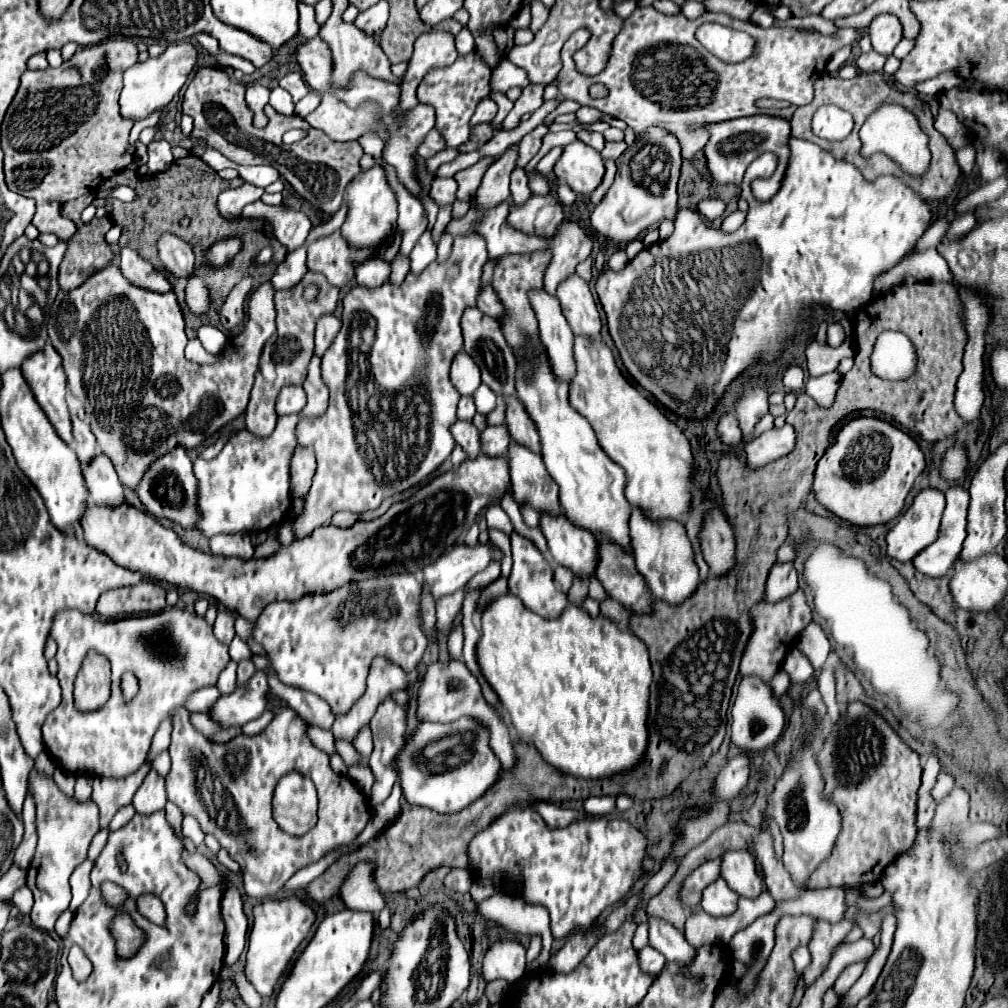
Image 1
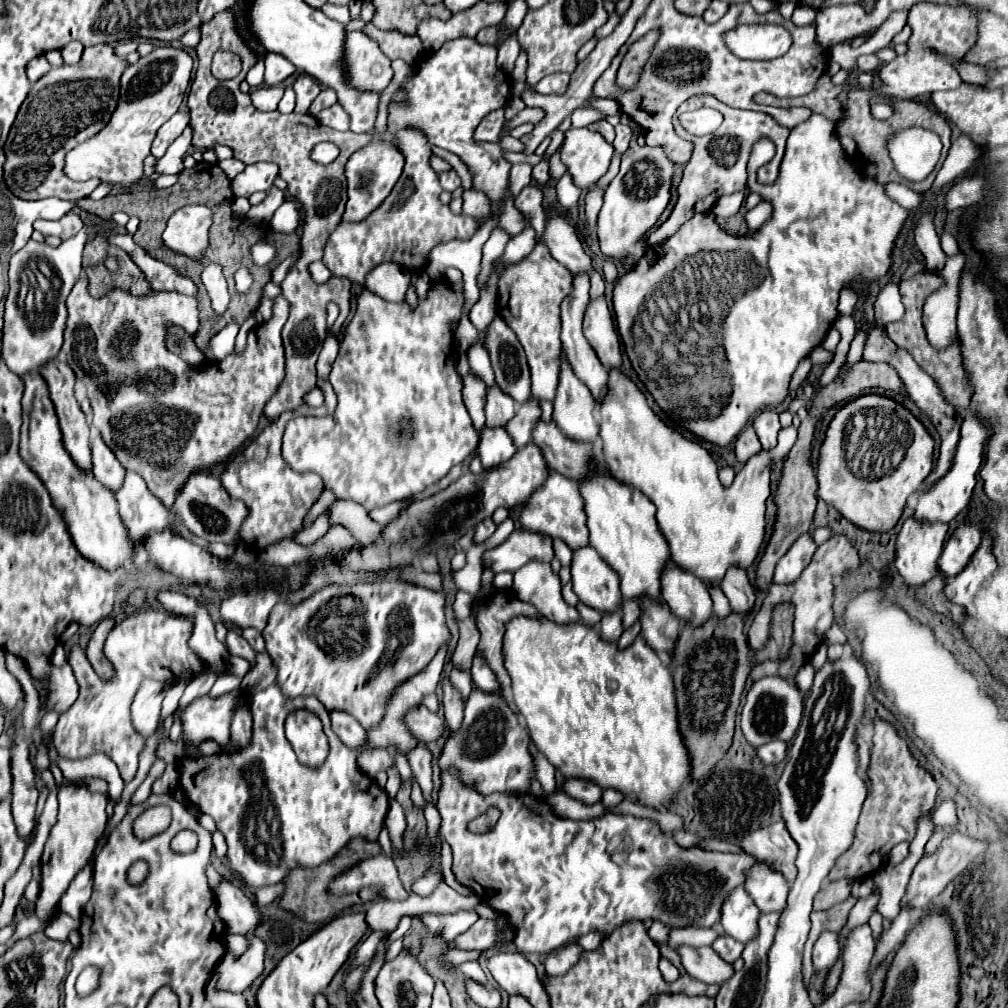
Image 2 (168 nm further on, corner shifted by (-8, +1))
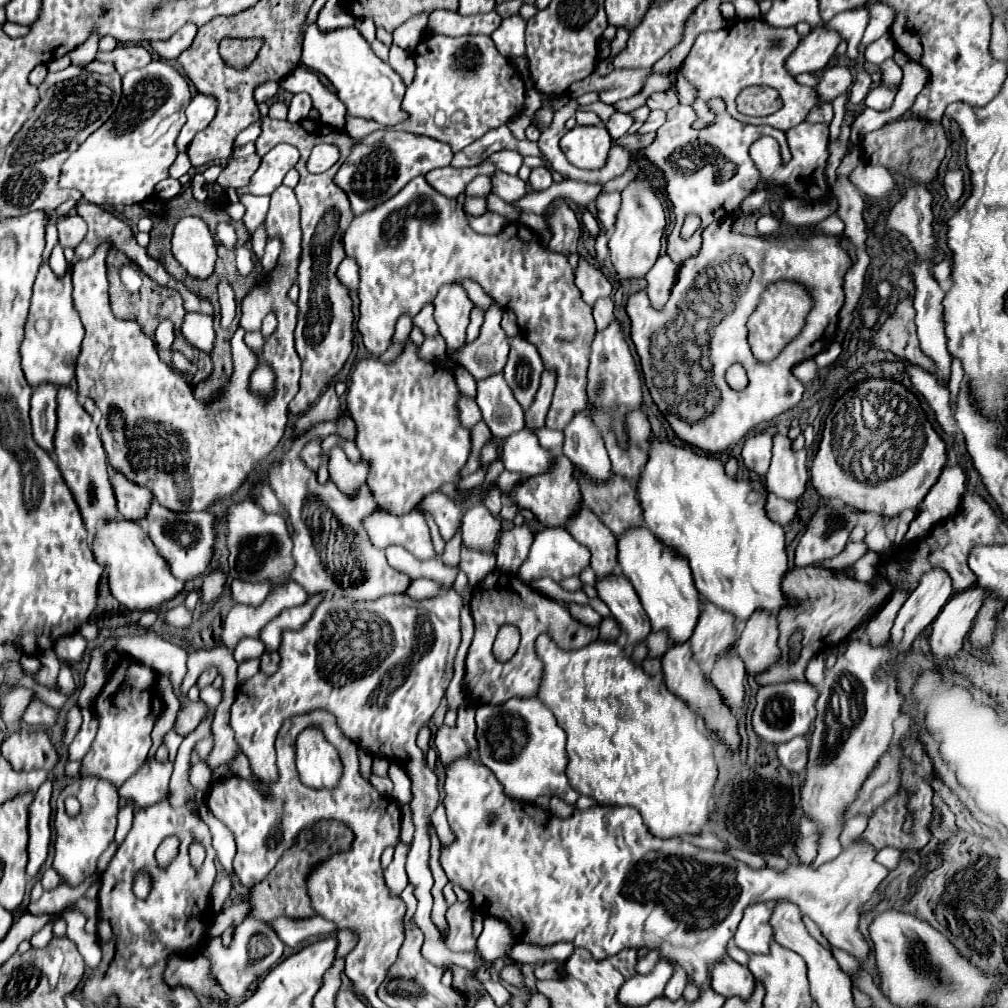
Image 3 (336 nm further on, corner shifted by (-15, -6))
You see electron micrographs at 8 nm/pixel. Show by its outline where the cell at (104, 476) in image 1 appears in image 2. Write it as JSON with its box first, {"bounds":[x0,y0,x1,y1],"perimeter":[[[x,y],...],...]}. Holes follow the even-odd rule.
{"bounds":[114,472,170,544],"perimeter":[[[126,472],[124,486],[120,486],[114,498],[130,538],[138,544],[148,532],[170,526],[170,510],[148,492],[146,482],[136,472]]]}

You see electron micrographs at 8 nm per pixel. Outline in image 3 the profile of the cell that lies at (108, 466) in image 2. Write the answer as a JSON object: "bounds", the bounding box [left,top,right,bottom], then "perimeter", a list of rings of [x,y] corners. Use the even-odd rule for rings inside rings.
{"bounds":[111,473,151,523],"perimeter":[[[119,473],[111,477],[111,483],[113,483],[115,497],[117,497],[119,515],[127,521],[143,523],[147,517],[147,509],[151,505],[151,493],[145,487],[139,487],[131,483],[129,479],[121,477]]]}

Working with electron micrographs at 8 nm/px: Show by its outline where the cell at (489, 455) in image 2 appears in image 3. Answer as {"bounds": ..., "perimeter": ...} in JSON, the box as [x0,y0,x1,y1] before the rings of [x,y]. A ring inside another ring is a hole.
{"bounds":[501,427,553,477],"perimeter":[[[527,427],[503,441],[501,461],[507,471],[521,471],[527,477],[535,477],[551,469],[551,457],[553,453],[541,447],[535,433]]]}

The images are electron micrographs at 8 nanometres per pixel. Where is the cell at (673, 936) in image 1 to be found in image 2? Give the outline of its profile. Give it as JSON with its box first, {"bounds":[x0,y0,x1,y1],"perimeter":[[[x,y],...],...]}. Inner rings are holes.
{"bounds":[676,946,732,982],"perimeter":[[[680,946],[676,950],[684,970],[702,982],[726,982],[732,976],[732,966],[724,962],[712,948],[690,948],[690,946]]]}

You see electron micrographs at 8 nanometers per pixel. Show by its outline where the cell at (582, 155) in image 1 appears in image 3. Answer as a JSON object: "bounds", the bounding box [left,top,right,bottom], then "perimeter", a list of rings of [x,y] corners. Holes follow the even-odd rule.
{"bounds":[559,125,611,169],"perimeter":[[[575,125],[561,137],[559,145],[575,167],[599,169],[611,149],[611,137],[605,125]]]}

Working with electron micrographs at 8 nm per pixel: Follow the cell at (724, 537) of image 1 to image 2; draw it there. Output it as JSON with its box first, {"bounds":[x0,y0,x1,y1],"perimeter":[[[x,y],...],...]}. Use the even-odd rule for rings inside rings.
{"bounds":[720,566,756,612],"perimeter":[[[730,566],[728,574],[724,574],[724,582],[720,584],[722,592],[730,600],[734,612],[750,612],[756,606],[756,592],[750,584],[748,572],[738,566]]]}

